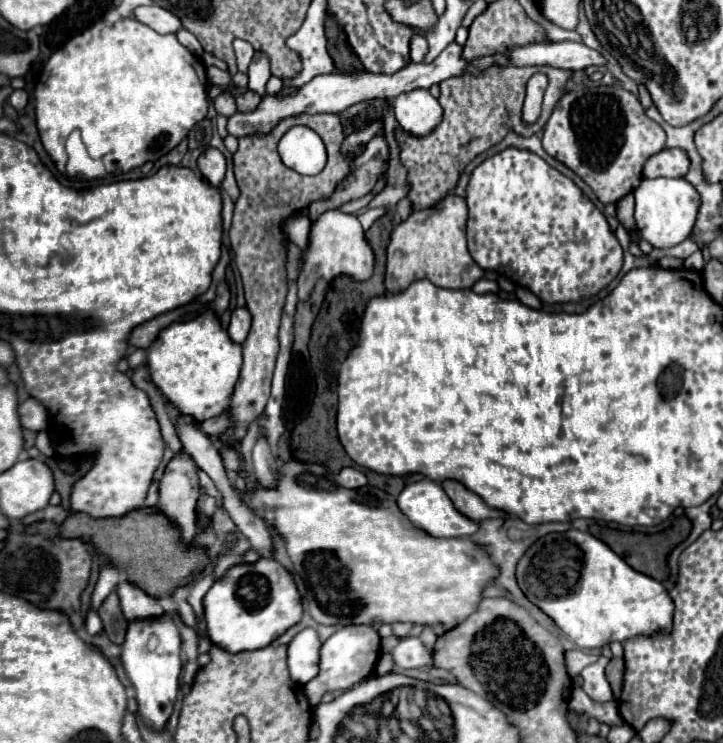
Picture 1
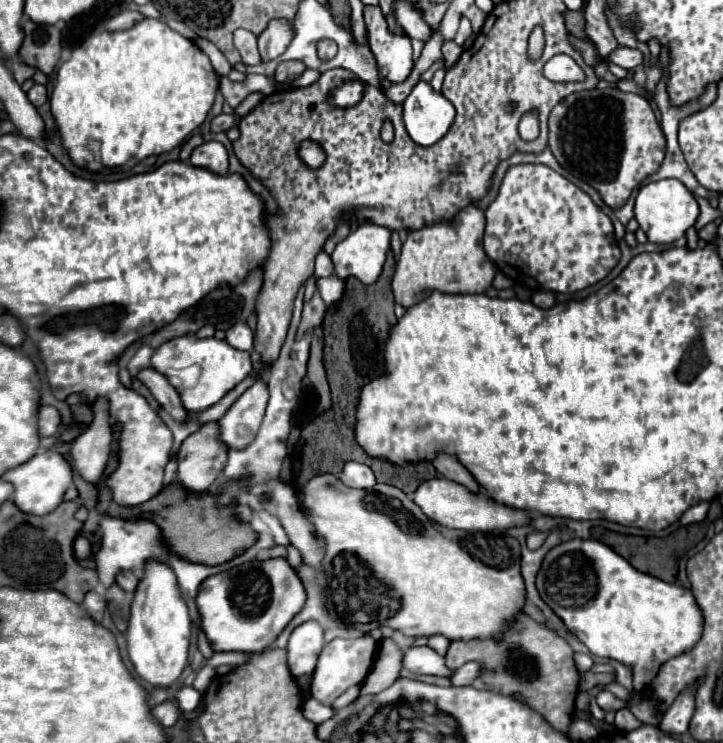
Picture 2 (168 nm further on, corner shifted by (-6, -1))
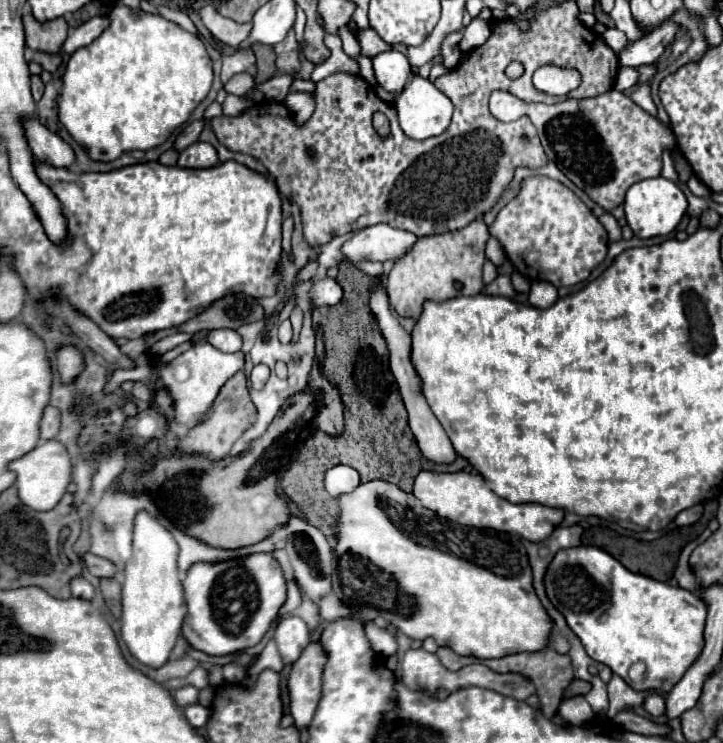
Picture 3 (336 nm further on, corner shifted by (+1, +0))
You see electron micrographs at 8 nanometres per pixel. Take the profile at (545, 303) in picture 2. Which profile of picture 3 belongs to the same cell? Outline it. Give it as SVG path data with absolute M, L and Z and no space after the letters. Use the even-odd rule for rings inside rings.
M535 281L529 291L529 303L539 309L547 309L557 301L557 289L551 283Z

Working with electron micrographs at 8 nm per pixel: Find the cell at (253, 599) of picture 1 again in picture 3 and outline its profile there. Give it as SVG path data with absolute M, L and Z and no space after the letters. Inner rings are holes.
M253 553L215 565L193 565L187 571L183 589L187 603L183 635L193 649L207 655L231 655L255 647L287 599L283 569L271 553Z

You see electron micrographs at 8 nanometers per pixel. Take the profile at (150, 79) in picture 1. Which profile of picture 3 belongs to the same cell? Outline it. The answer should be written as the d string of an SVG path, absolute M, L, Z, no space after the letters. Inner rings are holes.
M115 7L111 13L111 25L101 33L101 37L97 37L91 45L79 47L75 53L71 53L65 73L61 77L63 87L57 95L57 107L59 107L59 121L63 123L63 127L67 129L67 133L81 145L85 147L89 159L93 161L115 161L119 159L123 153L131 153L131 151L147 151L153 147L159 147L161 143L165 143L169 139L169 135L179 129L183 123L187 123L187 119L191 117L193 109L207 97L209 89L211 89L211 81L213 81L213 69L211 69L211 59L209 53L205 51L205 45L199 37L183 31L179 25L159 17L159 15L151 15L151 13L143 13L139 17L133 17L129 7Z

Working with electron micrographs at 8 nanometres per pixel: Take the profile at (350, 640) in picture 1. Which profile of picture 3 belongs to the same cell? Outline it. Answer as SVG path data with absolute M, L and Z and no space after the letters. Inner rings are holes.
M311 643L295 661L289 675L289 697L291 697L291 715L295 727L309 727L315 709L321 699L323 669L327 663L327 653L321 643Z

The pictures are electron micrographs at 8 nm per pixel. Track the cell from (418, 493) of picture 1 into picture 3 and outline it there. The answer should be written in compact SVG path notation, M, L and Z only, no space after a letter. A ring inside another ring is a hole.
M421 471L415 479L413 495L421 501L423 507L435 511L439 517L449 519L459 525L467 527L481 527L481 529L495 529L495 531L513 531L521 535L523 539L529 541L543 541L551 529L563 519L561 509L545 507L539 503L523 503L523 505L513 505L501 497L497 497L487 483L483 481L481 475L457 471L457 473L431 473L431 471Z

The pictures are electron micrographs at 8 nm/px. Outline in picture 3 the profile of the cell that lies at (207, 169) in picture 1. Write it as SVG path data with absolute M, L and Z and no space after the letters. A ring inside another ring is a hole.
M197 141L195 145L189 145L187 149L181 151L179 155L179 167L193 167L193 169L203 169L203 167L215 167L219 163L217 151L211 143Z

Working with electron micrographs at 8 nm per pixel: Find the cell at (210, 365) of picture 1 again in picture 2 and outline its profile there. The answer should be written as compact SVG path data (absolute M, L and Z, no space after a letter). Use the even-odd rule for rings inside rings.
M186 334L162 344L152 356L152 368L164 374L168 382L178 390L182 406L186 406L188 412L202 412L218 400L222 400L226 392L230 392L238 382L242 382L252 372L252 360L250 352L240 352L224 340L198 340L192 334ZM188 368L200 368L200 372L194 376L189 374Z

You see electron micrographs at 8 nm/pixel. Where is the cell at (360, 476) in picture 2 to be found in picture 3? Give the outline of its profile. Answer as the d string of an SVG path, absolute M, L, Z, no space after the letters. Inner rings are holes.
M335 465L325 473L325 489L331 497L337 497L339 493L347 493L359 485L359 473L349 465Z

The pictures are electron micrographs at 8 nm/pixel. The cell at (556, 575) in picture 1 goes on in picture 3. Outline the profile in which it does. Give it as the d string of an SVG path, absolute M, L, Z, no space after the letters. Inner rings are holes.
M591 545L559 549L553 561L545 571L545 593L549 601L563 613L571 631L583 643L587 655L613 669L619 677L629 683L627 671L633 663L647 663L647 683L629 683L635 691L661 691L669 693L673 685L683 677L689 665L697 659L703 647L703 629L705 629L705 609L707 605L695 593L671 587L669 583L655 581L651 577L631 573L607 551Z

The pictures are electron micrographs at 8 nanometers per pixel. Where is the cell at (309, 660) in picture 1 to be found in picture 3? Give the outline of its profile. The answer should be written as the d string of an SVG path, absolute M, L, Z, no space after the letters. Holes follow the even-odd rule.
M285 617L275 629L275 643L285 665L293 665L311 643L311 631L301 617Z

